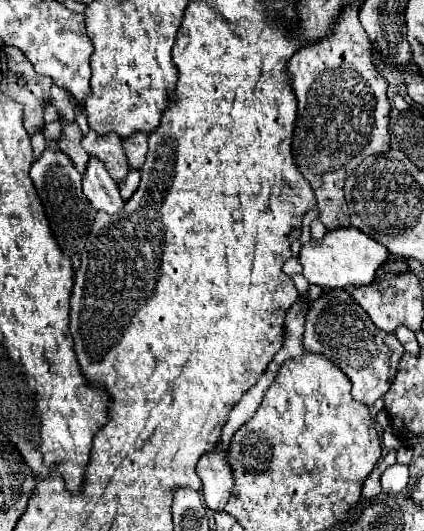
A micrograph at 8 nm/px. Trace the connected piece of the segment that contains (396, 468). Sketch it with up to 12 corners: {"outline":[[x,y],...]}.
{"outline":[[390,465],[382,473],[384,493],[400,493],[408,485],[408,467]]}

